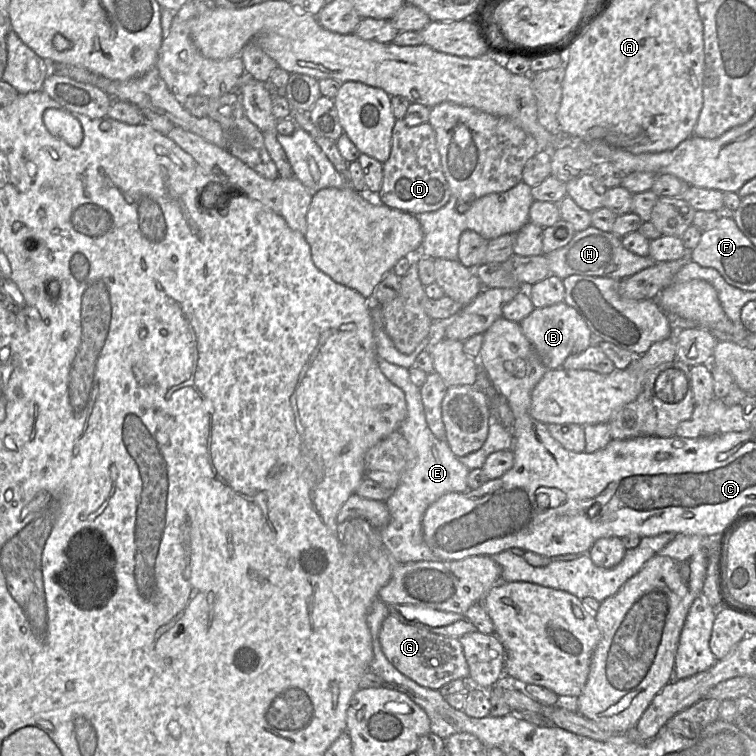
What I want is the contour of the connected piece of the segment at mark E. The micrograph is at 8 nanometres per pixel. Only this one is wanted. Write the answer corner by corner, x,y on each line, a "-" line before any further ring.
378,357
378,365
385,377
400,388
407,403
407,417
398,431
415,452
415,463
402,475
393,494
385,501
390,522
380,528
383,544
398,563
437,561
424,541
422,520
426,510
445,494
467,492
469,469
453,454
446,441
437,439
428,427
422,402
421,389
410,379
409,369
391,364

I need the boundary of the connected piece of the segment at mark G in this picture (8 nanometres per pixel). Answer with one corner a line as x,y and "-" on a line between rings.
388,615
382,623
379,642
387,660
400,673
420,686
438,691
452,680
461,679
467,682
469,678
469,667
462,645
455,637
447,637
407,625
396,617

